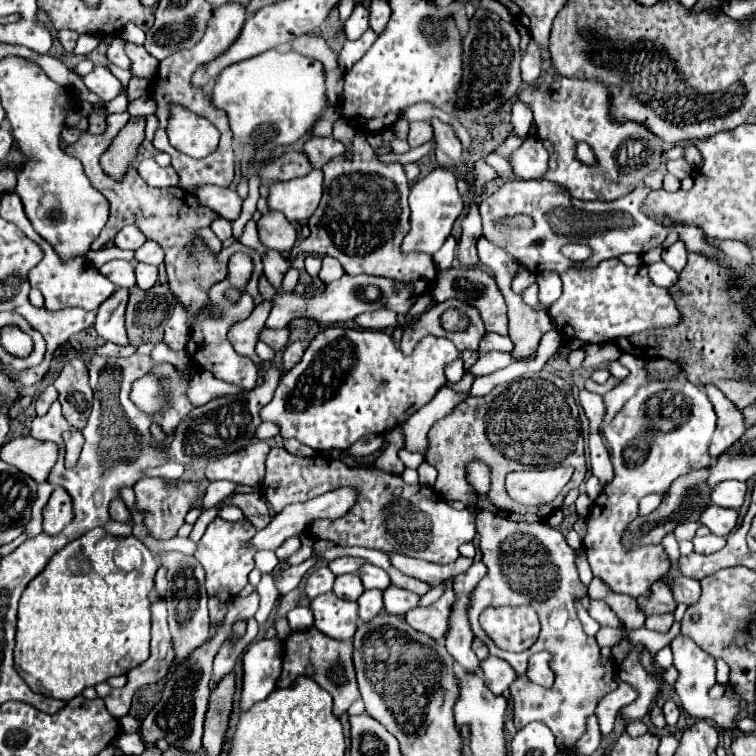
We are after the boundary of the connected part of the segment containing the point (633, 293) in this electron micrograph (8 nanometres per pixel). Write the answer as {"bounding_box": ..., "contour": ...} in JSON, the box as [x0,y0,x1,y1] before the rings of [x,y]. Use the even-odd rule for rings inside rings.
{"bounding_box":[547,259,681,343],"contour":[[[609,259],[609,261],[599,263],[597,269],[593,269],[591,273],[585,273],[583,277],[577,275],[575,269],[571,269],[571,271],[565,271],[561,275],[561,279],[563,279],[563,295],[559,297],[557,303],[553,303],[553,307],[549,307],[547,313],[553,319],[553,323],[557,325],[555,329],[559,331],[559,335],[565,339],[579,339],[583,343],[605,343],[605,341],[615,341],[619,337],[631,337],[631,335],[647,331],[647,329],[673,327],[681,321],[681,313],[679,313],[673,297],[669,295],[667,289],[657,287],[649,279],[647,265],[629,267],[629,265],[621,263],[619,259]]]}

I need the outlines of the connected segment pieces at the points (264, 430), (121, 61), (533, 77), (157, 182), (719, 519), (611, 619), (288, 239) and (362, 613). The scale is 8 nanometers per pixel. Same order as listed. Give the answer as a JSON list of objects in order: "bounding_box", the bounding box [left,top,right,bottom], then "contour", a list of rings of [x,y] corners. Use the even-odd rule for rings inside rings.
[{"bounding_box":[255,423,279,439],"contour":[[[261,423],[255,437],[257,437],[257,439],[269,439],[269,437],[275,437],[275,435],[279,435],[277,423]]]},{"bounding_box":[107,37,131,69],"contour":[[[121,37],[113,39],[113,43],[111,43],[109,49],[107,49],[107,59],[109,59],[109,63],[113,63],[113,65],[117,65],[117,67],[121,67],[121,69],[131,69],[131,61],[129,61],[129,57],[125,55],[123,43],[125,43],[125,41],[123,41]]]},{"bounding_box":[521,43,541,83],"contour":[[[529,43],[527,53],[523,55],[521,61],[521,75],[523,75],[523,83],[535,83],[541,75],[541,59],[539,59],[539,47],[535,43]]]},{"bounding_box":[137,159,179,187],"contour":[[[143,159],[137,171],[151,187],[175,187],[179,183],[179,175],[171,165],[159,167],[157,163],[153,163],[153,159]]]},{"bounding_box":[701,505,739,535],"contour":[[[711,505],[701,515],[701,523],[709,527],[715,535],[729,535],[737,525],[737,517],[739,517],[737,509],[725,509],[725,507]]]},{"bounding_box":[589,599,621,627],"contour":[[[589,599],[589,615],[599,623],[607,627],[621,627],[617,615],[611,611],[611,607],[601,599]]]},{"bounding_box":[257,211,297,253],"contour":[[[269,211],[267,215],[263,215],[257,221],[257,231],[261,243],[279,253],[291,251],[297,241],[297,229],[279,211]]]},{"bounding_box":[359,589,383,621],"contour":[[[369,589],[359,597],[359,617],[363,621],[373,619],[383,609],[383,593],[379,589]]]}]

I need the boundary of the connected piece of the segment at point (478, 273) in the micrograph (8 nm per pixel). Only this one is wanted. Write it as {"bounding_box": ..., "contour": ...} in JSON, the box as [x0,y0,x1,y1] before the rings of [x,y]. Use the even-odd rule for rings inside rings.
{"bounding_box":[433,269,507,335],"contour":[[[447,269],[443,275],[437,277],[433,287],[433,299],[447,301],[447,299],[459,299],[461,303],[469,303],[475,307],[485,323],[485,331],[495,331],[499,335],[507,335],[507,305],[505,299],[493,279],[491,273],[483,269]]]}

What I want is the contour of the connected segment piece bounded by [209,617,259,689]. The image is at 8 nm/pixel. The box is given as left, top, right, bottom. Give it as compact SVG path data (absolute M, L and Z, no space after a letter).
M254 617L247 620L247 628L245 634L237 640L236 643L231 644L229 640L225 640L224 643L217 651L215 655L215 661L213 661L213 679L211 679L211 689L215 687L215 683L219 679L223 679L229 671L233 671L237 659L241 657L241 653L245 651L249 645L254 641L259 631L259 624Z

